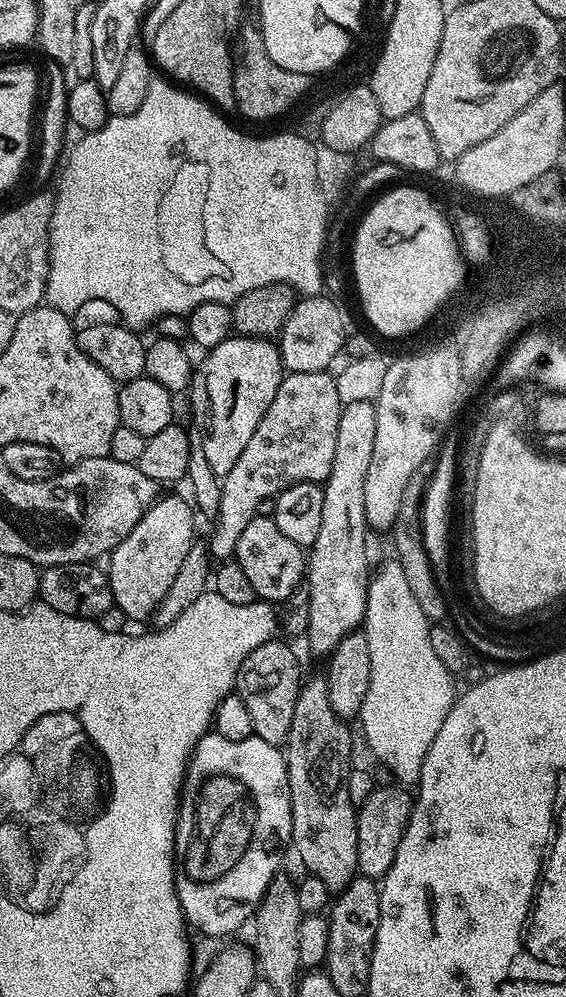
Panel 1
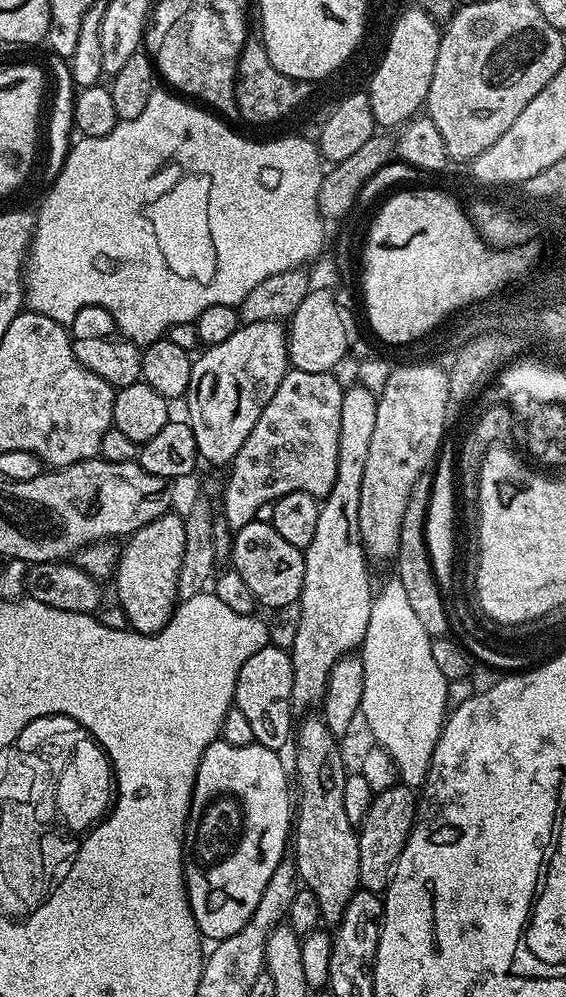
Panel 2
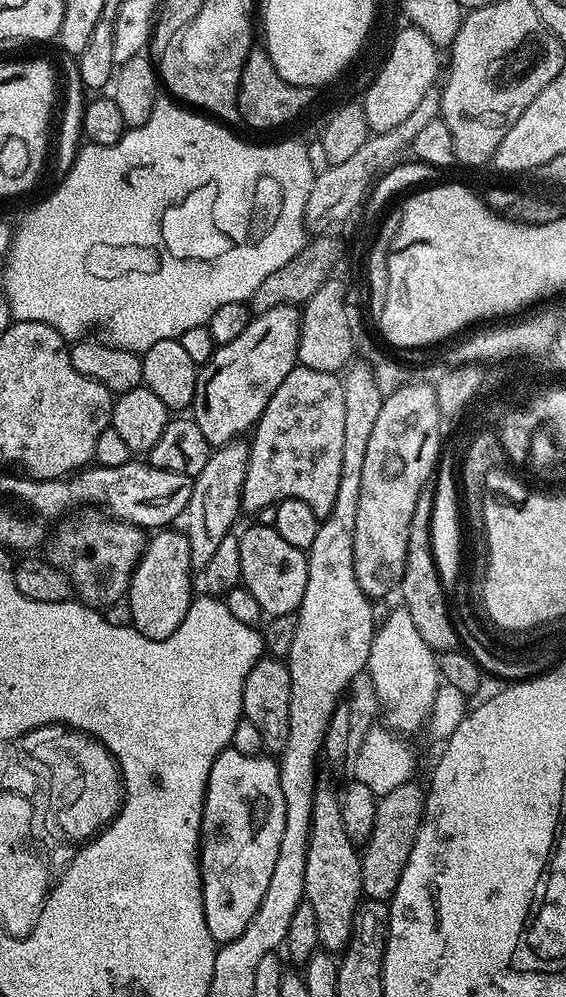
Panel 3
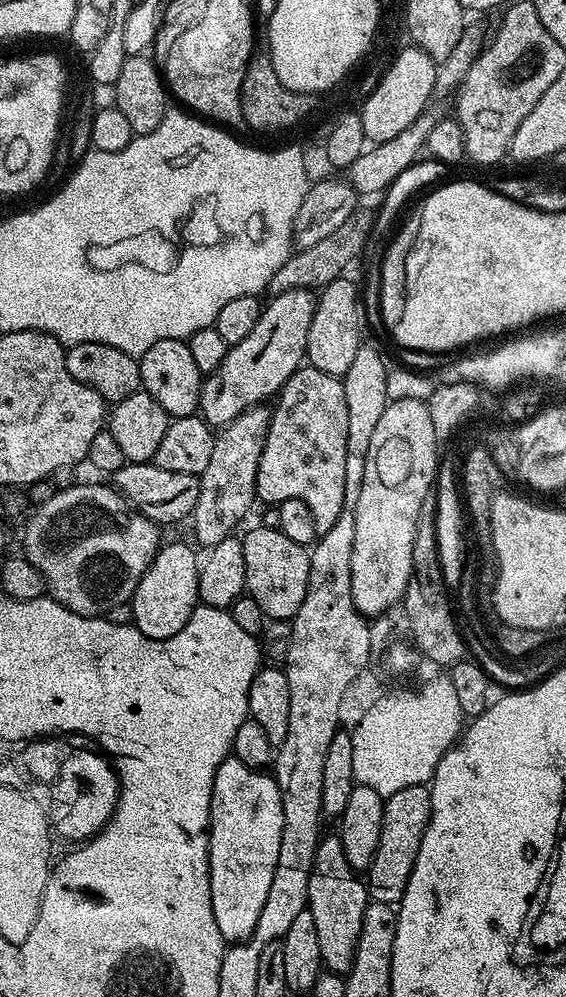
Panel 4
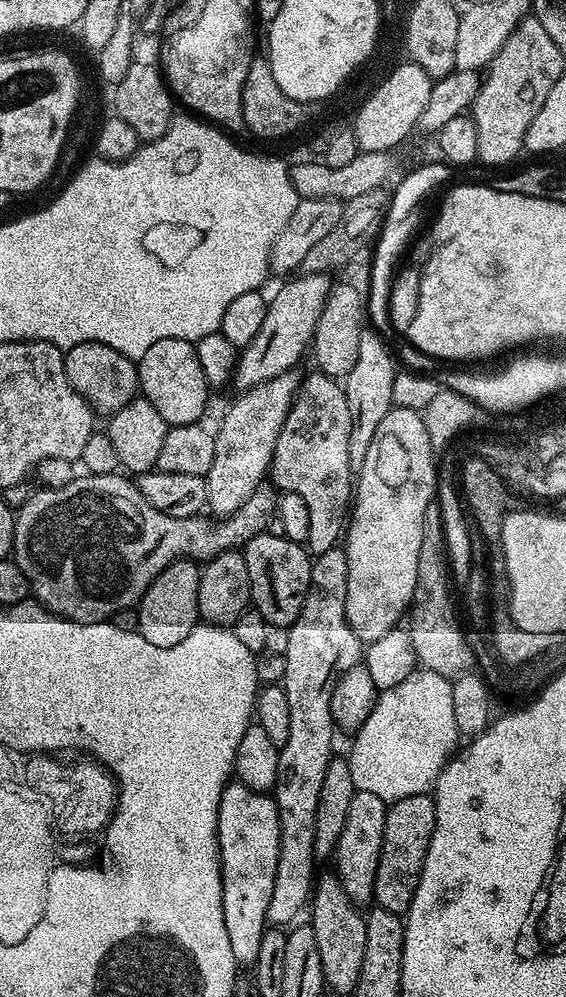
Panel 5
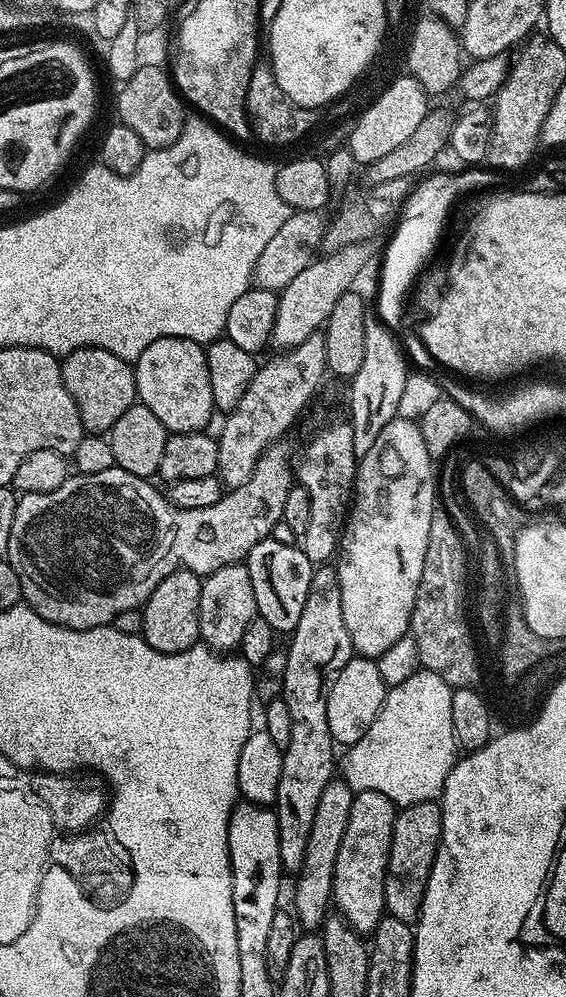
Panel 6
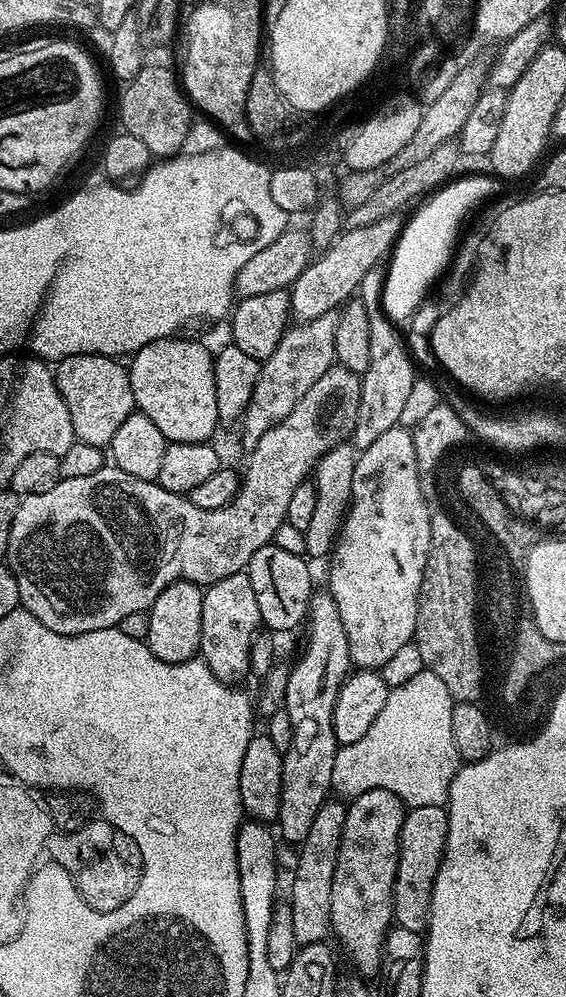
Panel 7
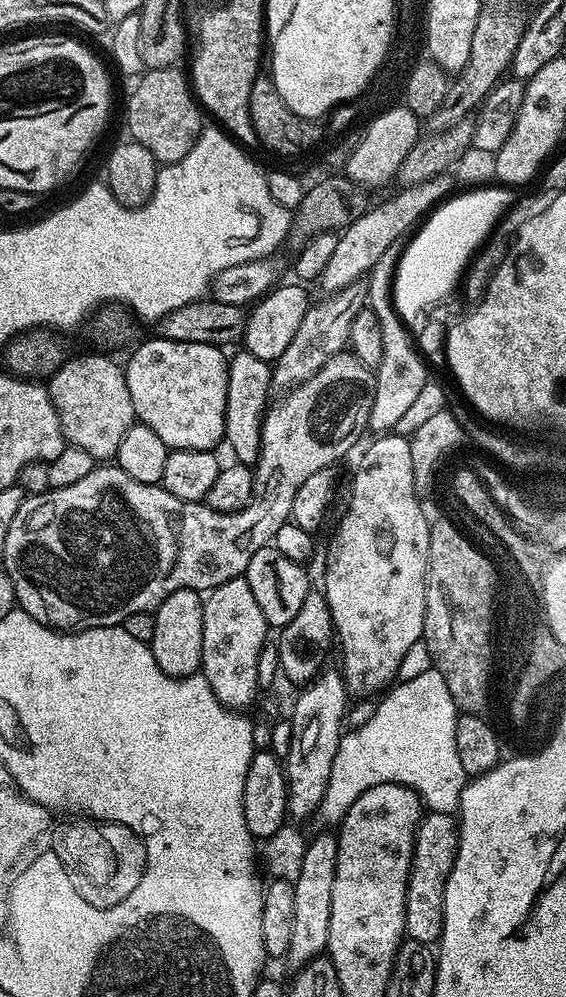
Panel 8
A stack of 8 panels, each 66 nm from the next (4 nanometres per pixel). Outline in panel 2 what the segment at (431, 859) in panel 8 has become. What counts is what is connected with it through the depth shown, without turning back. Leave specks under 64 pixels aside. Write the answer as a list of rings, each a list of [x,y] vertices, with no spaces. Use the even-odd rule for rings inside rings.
[[[399,782],[391,788],[375,793],[370,802],[370,810],[366,810],[366,818],[358,826],[358,870],[360,871],[360,888],[365,892],[383,893],[388,883],[392,881],[392,873],[402,854],[404,844],[408,841],[408,836],[412,832],[412,824],[416,820],[416,809],[418,807],[418,796],[411,788]]]

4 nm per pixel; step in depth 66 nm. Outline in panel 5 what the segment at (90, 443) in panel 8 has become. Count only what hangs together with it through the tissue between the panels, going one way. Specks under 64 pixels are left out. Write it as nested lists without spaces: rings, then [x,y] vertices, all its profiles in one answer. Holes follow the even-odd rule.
[[[82,342],[78,346],[64,352],[64,369],[66,378],[74,386],[78,394],[92,408],[93,413],[107,418],[112,413],[122,410],[126,402],[137,399],[140,386],[140,374],[137,361],[118,354],[118,350],[110,350],[102,342]]]

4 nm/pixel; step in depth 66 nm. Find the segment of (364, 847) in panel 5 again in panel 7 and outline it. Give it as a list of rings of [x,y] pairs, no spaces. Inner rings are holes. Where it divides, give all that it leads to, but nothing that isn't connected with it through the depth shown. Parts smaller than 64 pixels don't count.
[[[366,790],[366,794],[355,797],[348,804],[348,813],[346,814],[346,822],[342,826],[342,838],[340,839],[340,849],[338,850],[338,866],[334,870],[334,886],[330,894],[330,902],[332,903],[332,932],[334,936],[340,939],[340,944],[344,947],[346,955],[352,959],[351,967],[355,969],[359,975],[365,978],[372,978],[380,971],[380,961],[384,954],[384,940],[388,937],[388,929],[393,927],[394,917],[392,914],[392,887],[394,886],[394,878],[396,877],[396,867],[398,866],[398,854],[400,853],[400,831],[402,830],[402,822],[404,821],[405,805],[400,803],[399,798],[390,790]]]

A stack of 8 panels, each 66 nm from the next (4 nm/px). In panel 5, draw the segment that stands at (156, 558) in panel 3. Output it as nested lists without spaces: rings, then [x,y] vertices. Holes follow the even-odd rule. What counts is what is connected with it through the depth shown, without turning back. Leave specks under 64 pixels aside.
[[[181,558],[168,564],[144,591],[136,612],[136,624],[140,636],[153,646],[178,646],[182,638],[194,630],[200,620],[198,610],[198,582],[201,565],[197,561]]]

